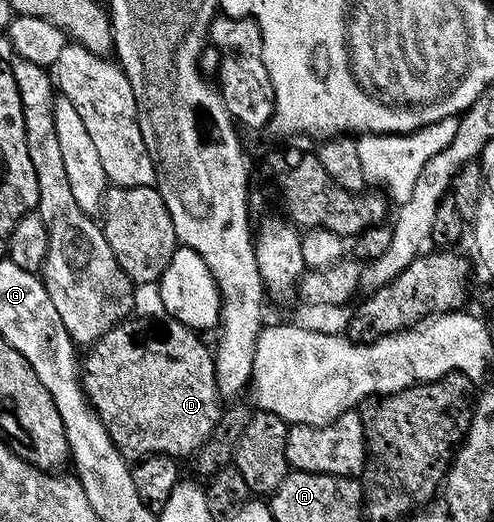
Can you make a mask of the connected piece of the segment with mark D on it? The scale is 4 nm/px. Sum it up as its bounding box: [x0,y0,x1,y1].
[82,320,222,460]

